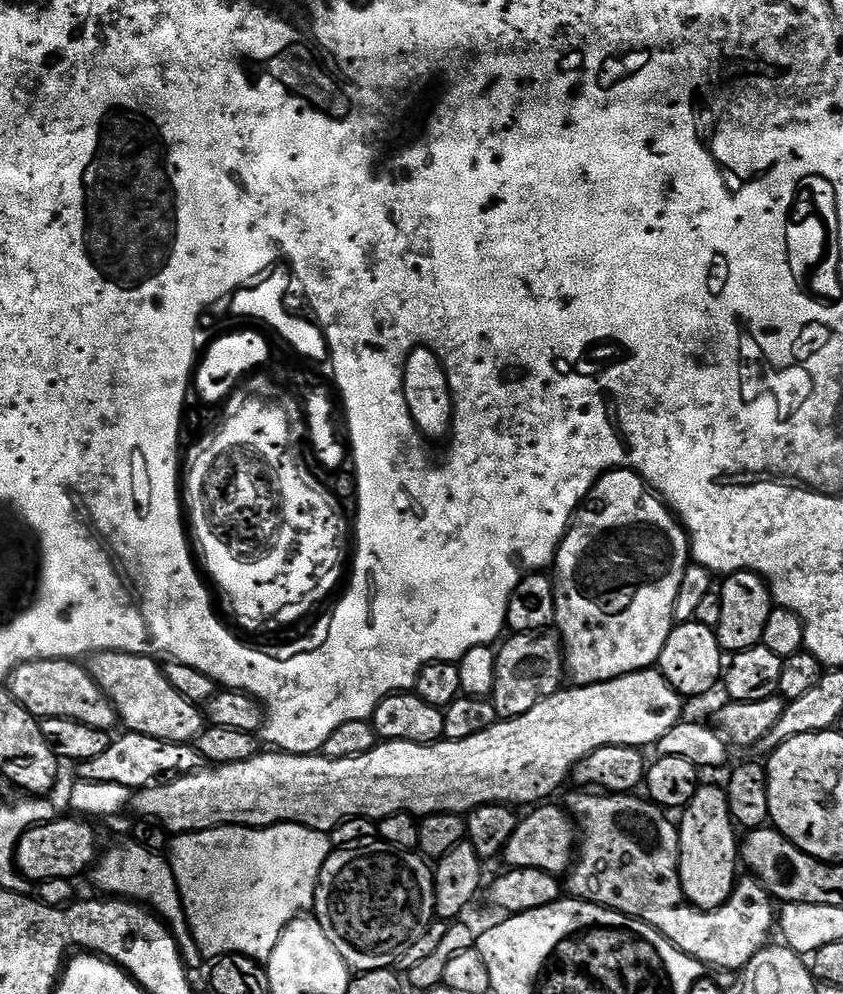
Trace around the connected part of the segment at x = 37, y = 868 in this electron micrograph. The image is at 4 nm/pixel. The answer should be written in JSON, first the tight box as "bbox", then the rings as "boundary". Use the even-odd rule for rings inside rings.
{"bbox":[16,818,96,882],"boundary":[[[84,818],[49,820],[47,824],[36,824],[29,828],[16,847],[16,867],[21,876],[29,882],[46,880],[75,881],[76,876],[86,873],[96,864],[96,832]]]}

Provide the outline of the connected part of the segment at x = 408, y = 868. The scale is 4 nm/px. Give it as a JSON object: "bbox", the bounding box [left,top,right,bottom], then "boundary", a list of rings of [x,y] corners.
{"bbox":[314,842,436,973],"boundary":[[[383,842],[375,846],[336,848],[326,858],[320,871],[314,915],[322,930],[326,930],[326,938],[334,942],[334,950],[342,954],[353,973],[392,968],[434,923],[436,882],[433,869],[419,851],[392,848]]]}

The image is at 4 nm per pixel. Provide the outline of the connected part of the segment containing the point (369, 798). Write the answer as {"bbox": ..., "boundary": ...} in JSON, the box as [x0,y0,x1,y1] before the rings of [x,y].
{"bbox":[130,670,682,833],"boundary":[[[658,670],[631,672],[601,684],[587,684],[581,688],[565,687],[550,698],[538,702],[534,710],[526,710],[513,720],[500,720],[494,726],[461,740],[441,739],[434,744],[414,742],[377,743],[366,754],[354,758],[330,758],[323,754],[301,754],[279,750],[261,750],[256,756],[233,764],[204,766],[185,776],[167,782],[157,782],[141,788],[130,801],[137,817],[153,816],[161,820],[169,833],[189,833],[220,828],[224,825],[243,825],[245,828],[272,828],[276,824],[301,824],[319,832],[331,833],[342,821],[353,816],[381,821],[390,814],[411,812],[417,817],[434,812],[467,814],[483,804],[536,806],[552,798],[572,775],[572,769],[584,756],[594,750],[614,746],[630,746],[641,750],[654,746],[680,723],[682,697],[666,682]]]}

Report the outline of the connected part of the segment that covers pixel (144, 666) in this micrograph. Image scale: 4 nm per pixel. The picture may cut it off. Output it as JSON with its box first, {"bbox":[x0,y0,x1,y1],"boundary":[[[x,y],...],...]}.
{"bbox":[86,652,206,744],"boundary":[[[93,652],[87,657],[86,667],[88,673],[98,682],[98,686],[110,698],[110,702],[116,707],[116,714],[121,725],[129,732],[146,734],[150,738],[158,738],[162,742],[174,742],[175,744],[192,744],[204,731],[206,716],[197,705],[190,703],[166,678],[161,665],[152,661],[151,655],[130,654],[129,652]]]}

